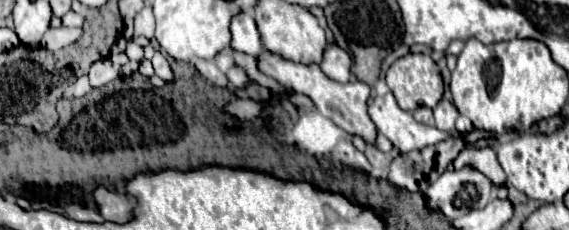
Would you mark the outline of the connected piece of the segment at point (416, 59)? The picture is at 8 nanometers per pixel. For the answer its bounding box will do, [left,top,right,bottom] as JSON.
[386,53,444,111]

